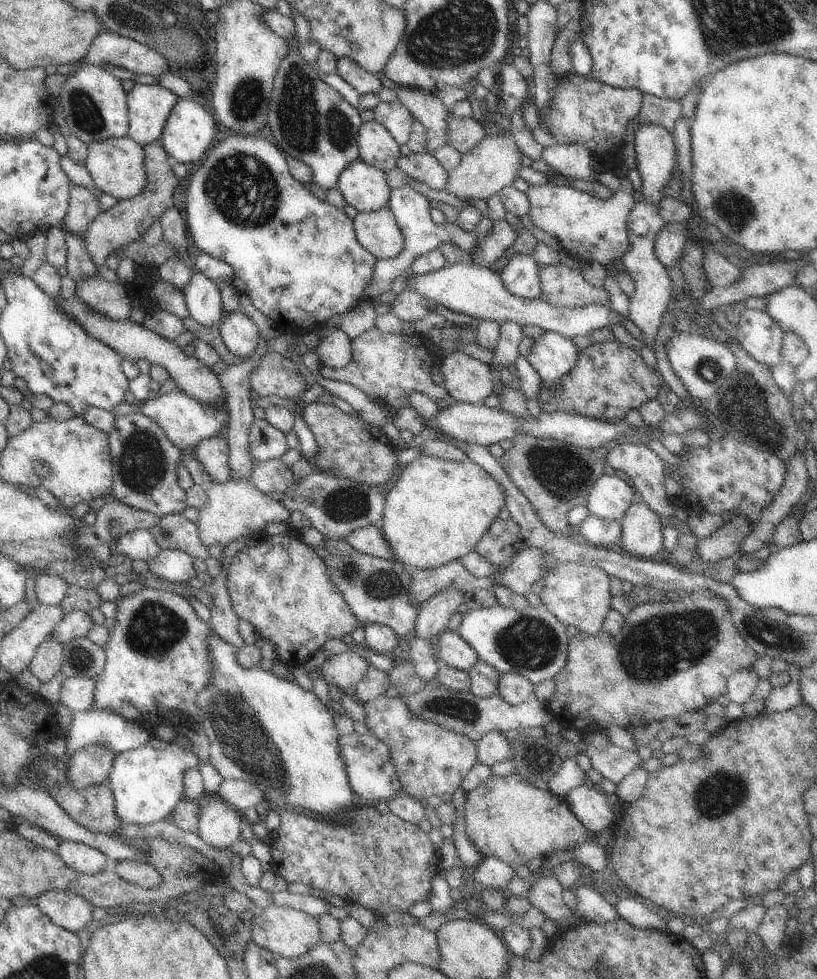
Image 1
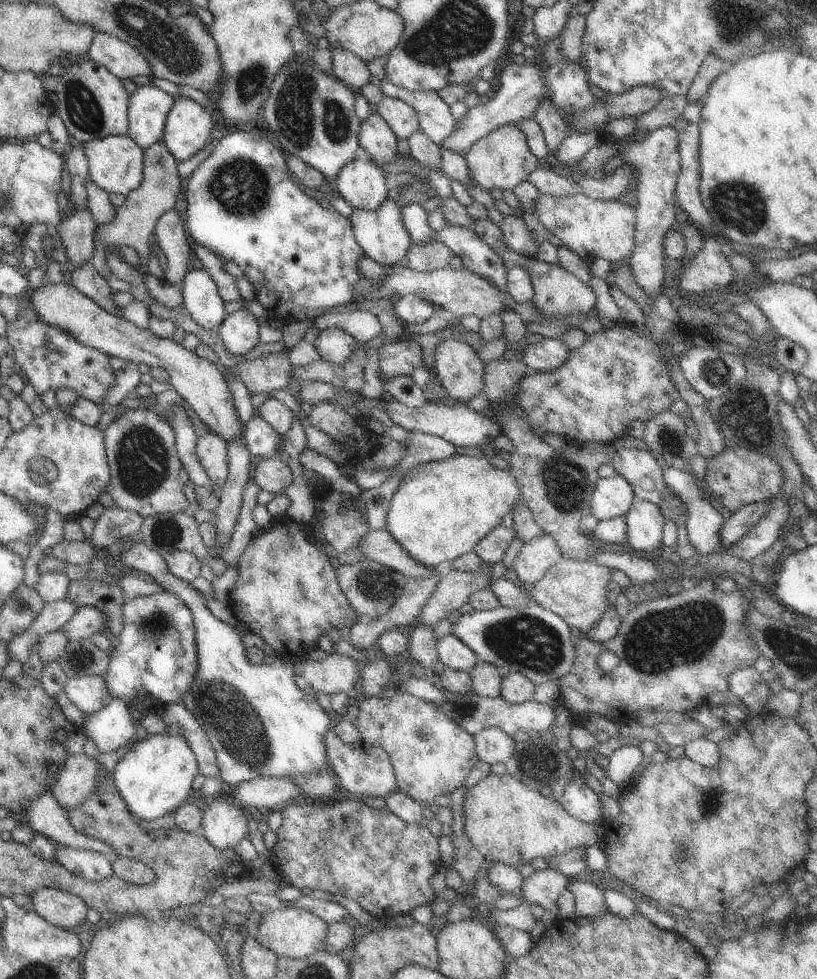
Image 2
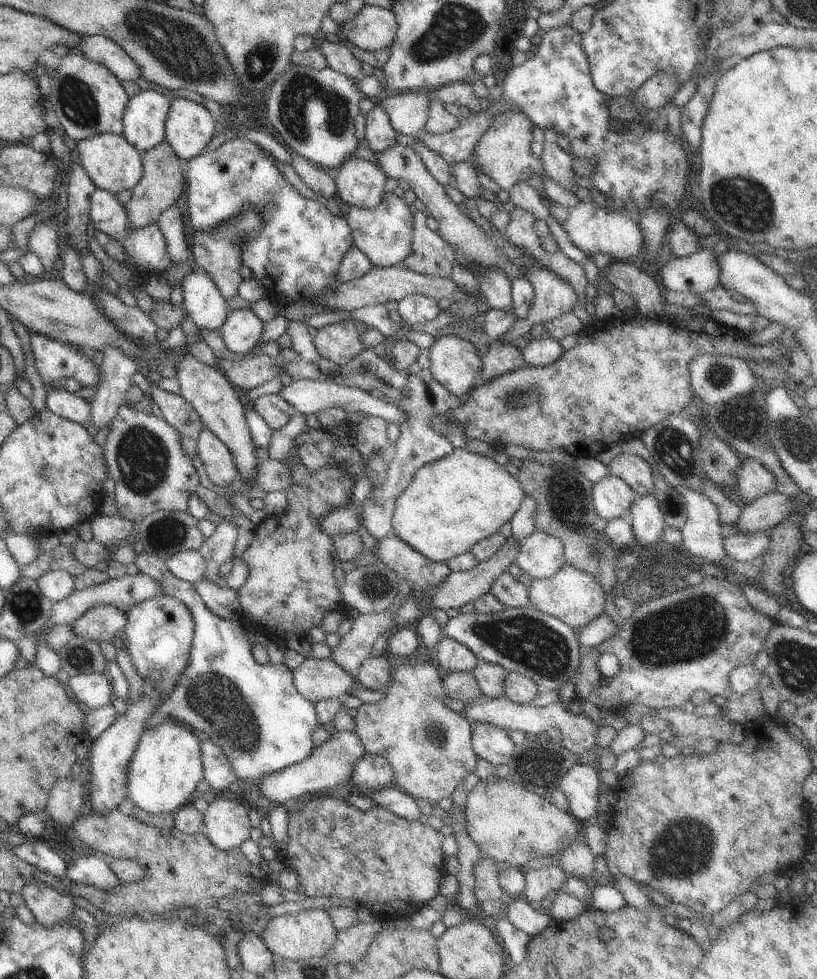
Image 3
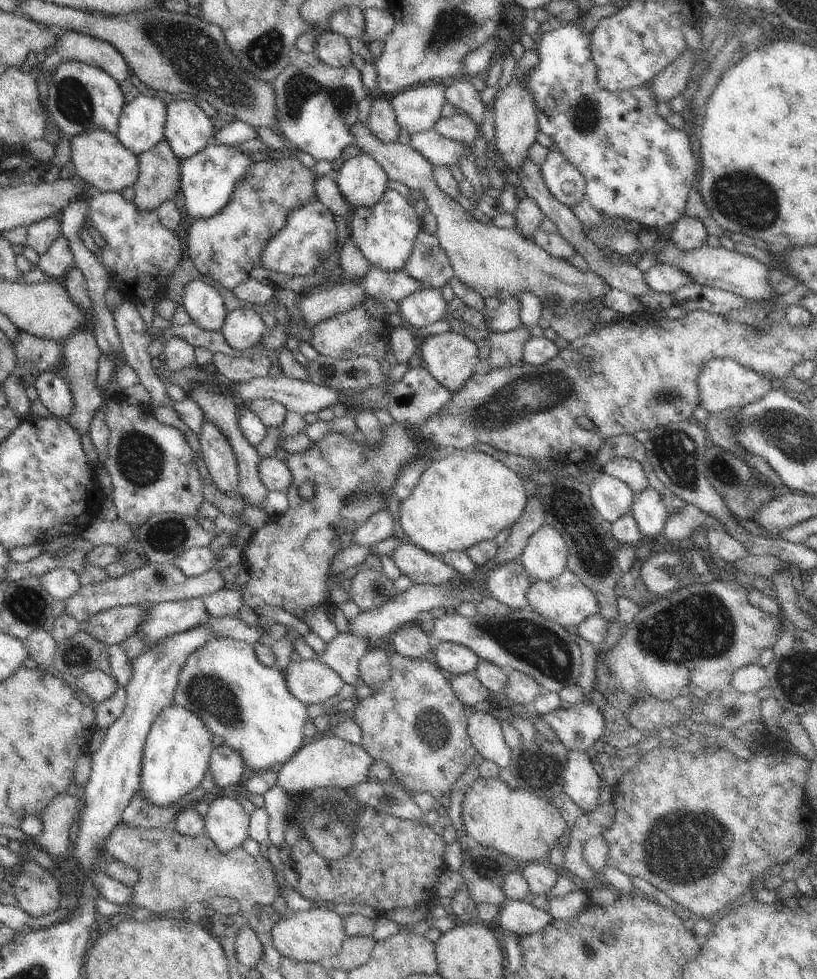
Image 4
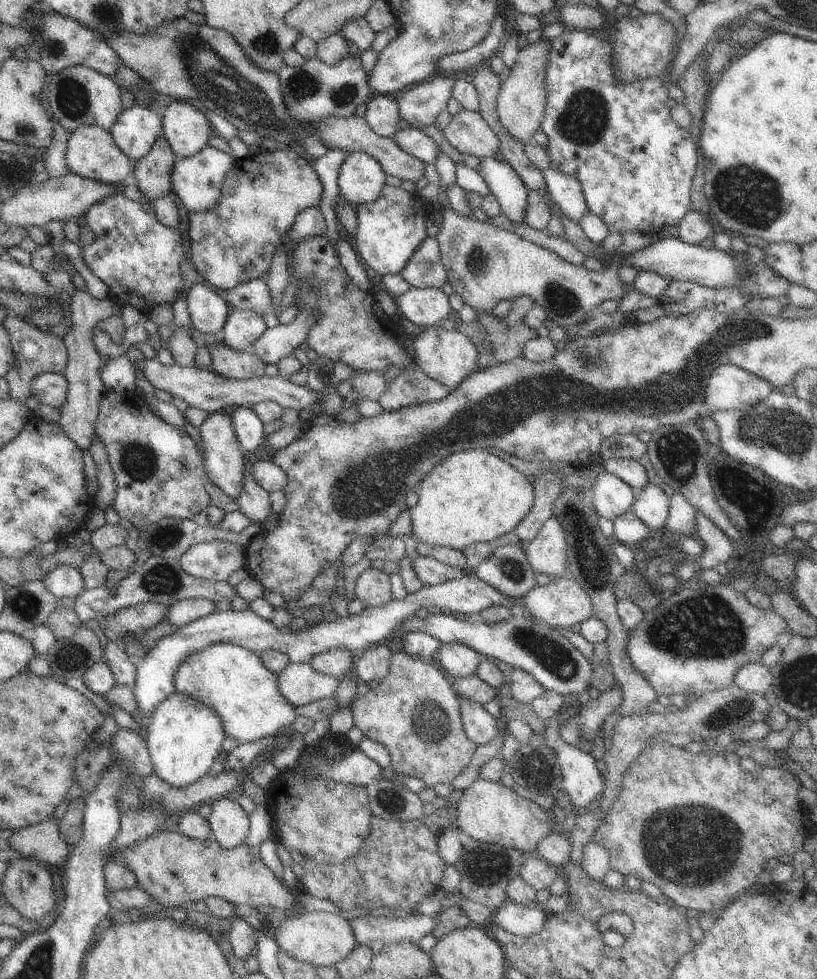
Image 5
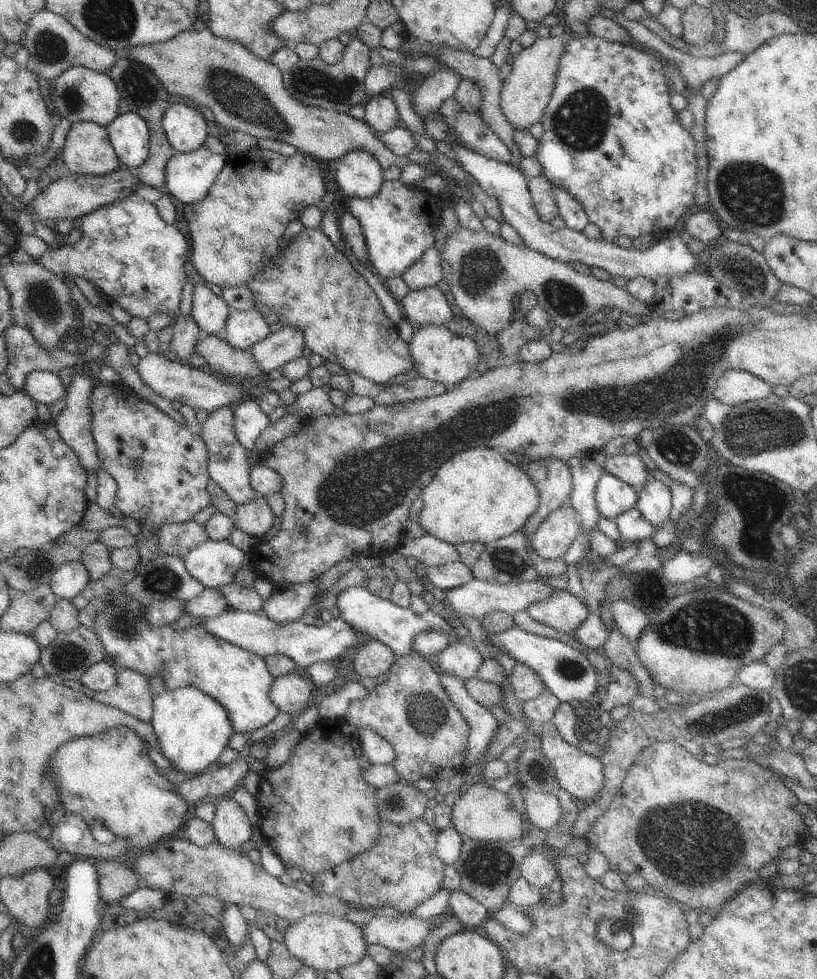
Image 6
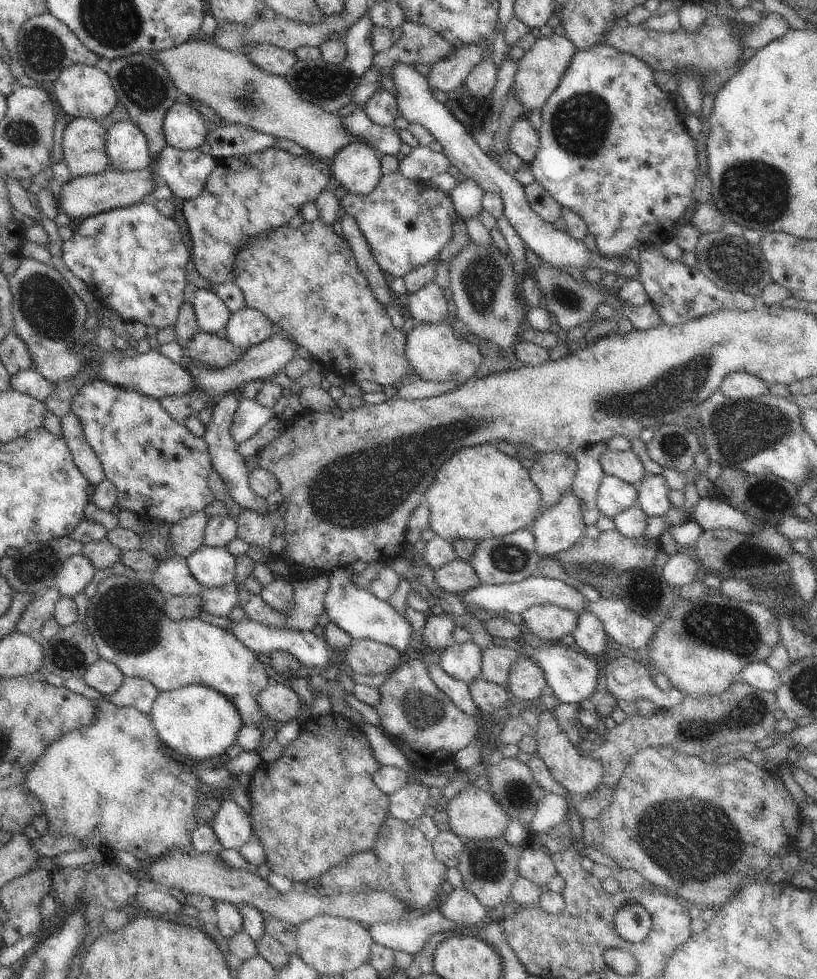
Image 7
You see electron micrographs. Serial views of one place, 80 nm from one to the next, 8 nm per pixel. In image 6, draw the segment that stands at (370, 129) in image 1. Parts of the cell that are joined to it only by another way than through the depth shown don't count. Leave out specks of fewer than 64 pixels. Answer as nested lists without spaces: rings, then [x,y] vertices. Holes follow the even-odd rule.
[[[380,94],[368,98],[364,103],[365,116],[363,120],[374,130],[388,132],[396,126],[400,119],[396,104],[389,94]]]

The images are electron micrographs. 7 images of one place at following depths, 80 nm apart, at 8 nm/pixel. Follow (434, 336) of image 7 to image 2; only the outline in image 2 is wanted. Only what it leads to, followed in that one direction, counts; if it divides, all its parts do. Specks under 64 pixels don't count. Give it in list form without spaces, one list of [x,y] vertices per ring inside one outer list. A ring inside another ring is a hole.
[[[448,338],[439,343],[433,353],[435,360],[432,372],[447,390],[452,402],[468,402],[470,398],[483,390],[485,364],[477,355],[477,351],[468,343]]]

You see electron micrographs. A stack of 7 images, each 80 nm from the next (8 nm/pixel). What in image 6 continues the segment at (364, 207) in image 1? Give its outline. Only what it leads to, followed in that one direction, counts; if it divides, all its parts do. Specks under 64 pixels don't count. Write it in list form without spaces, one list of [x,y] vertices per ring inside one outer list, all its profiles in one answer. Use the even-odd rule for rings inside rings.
[[[351,150],[336,160],[335,180],[348,198],[372,198],[384,182],[382,165],[365,150]]]

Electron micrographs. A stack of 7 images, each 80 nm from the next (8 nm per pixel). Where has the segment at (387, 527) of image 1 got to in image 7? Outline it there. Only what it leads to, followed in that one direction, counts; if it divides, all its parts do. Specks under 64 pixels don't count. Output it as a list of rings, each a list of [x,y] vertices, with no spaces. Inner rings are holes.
[[[484,443],[459,450],[437,472],[434,482],[426,489],[423,500],[429,504],[429,528],[440,538],[452,542],[458,539],[488,540],[503,537],[517,530],[529,528],[540,515],[540,489],[532,480],[529,465],[500,451],[492,443]]]

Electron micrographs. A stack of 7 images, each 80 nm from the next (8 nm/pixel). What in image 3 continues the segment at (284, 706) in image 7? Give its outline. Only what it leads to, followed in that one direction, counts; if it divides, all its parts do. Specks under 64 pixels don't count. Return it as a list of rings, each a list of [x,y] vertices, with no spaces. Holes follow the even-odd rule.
[[[308,657],[292,674],[296,690],[313,705],[320,701],[345,697],[355,679],[329,658]]]

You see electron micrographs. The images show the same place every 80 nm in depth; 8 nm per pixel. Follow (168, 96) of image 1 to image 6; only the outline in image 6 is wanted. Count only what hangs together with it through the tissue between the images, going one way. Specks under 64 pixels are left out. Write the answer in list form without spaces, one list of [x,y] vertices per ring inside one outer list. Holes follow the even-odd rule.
[[[129,111],[119,114],[107,129],[121,168],[136,171],[149,155],[150,131],[146,121]]]

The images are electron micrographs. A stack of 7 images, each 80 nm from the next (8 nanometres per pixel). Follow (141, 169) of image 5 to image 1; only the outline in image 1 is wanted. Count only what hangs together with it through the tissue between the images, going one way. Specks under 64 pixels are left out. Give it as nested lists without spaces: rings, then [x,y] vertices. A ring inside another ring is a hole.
[[[161,138],[152,144],[143,146],[145,157],[144,166],[146,171],[145,187],[135,196],[129,199],[119,200],[116,205],[101,213],[94,219],[85,234],[85,245],[97,266],[105,266],[109,254],[120,252],[123,246],[143,240],[142,236],[156,220],[173,205],[174,190],[180,181],[172,171],[173,161],[163,147]]]

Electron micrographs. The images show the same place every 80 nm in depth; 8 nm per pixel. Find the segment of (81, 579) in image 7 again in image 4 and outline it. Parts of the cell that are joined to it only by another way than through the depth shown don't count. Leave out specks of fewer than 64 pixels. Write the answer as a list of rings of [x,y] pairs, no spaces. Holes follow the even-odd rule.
[[[56,567],[41,576],[39,581],[56,601],[66,601],[81,587],[79,575],[70,567]]]

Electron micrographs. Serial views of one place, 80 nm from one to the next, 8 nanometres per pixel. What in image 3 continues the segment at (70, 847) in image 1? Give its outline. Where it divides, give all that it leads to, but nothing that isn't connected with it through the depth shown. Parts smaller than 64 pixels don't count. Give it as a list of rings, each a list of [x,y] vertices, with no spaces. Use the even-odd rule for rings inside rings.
[[[99,853],[76,859],[73,866],[67,869],[67,878],[70,881],[81,881],[106,892],[120,888],[122,882]]]

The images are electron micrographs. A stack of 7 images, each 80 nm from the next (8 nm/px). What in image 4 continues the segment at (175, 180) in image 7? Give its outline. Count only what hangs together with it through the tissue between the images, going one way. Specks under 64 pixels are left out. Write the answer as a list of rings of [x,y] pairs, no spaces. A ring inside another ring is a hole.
[[[208,144],[204,150],[182,162],[179,190],[184,194],[189,216],[194,220],[210,218],[224,209],[237,182],[249,173],[253,162],[238,148],[218,144]]]

